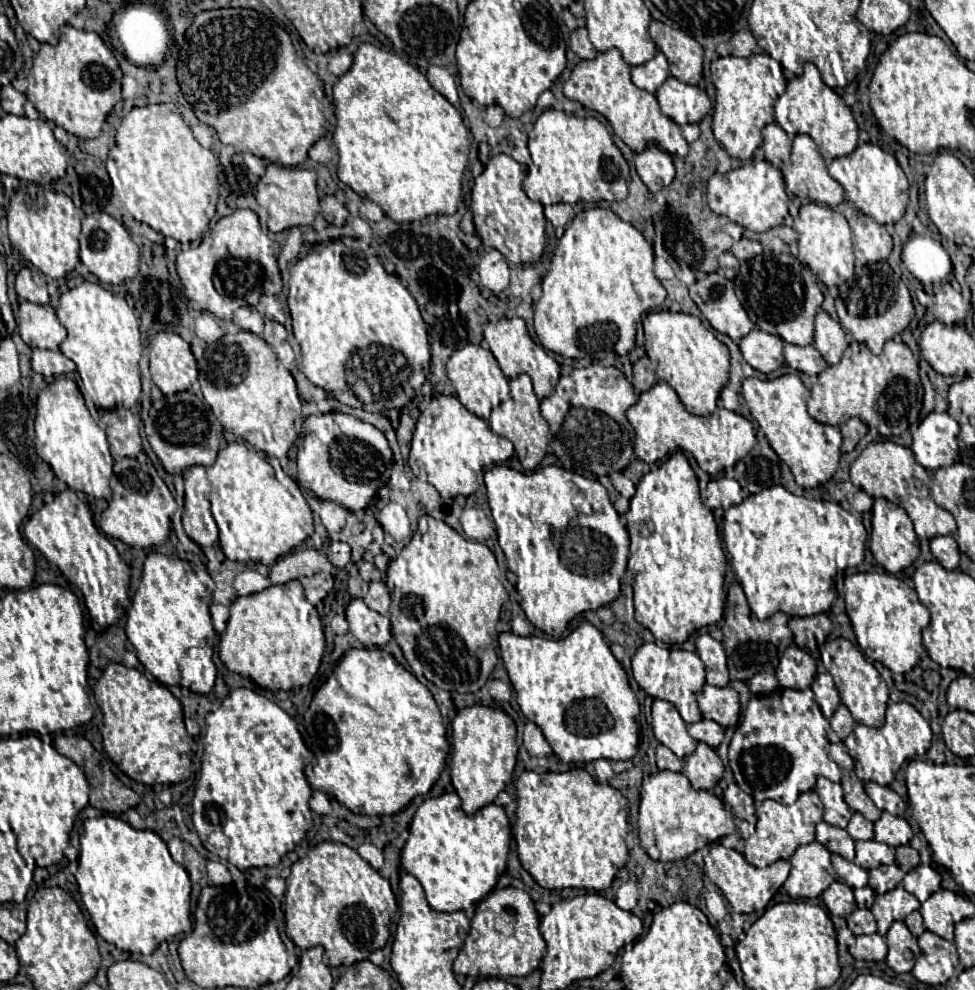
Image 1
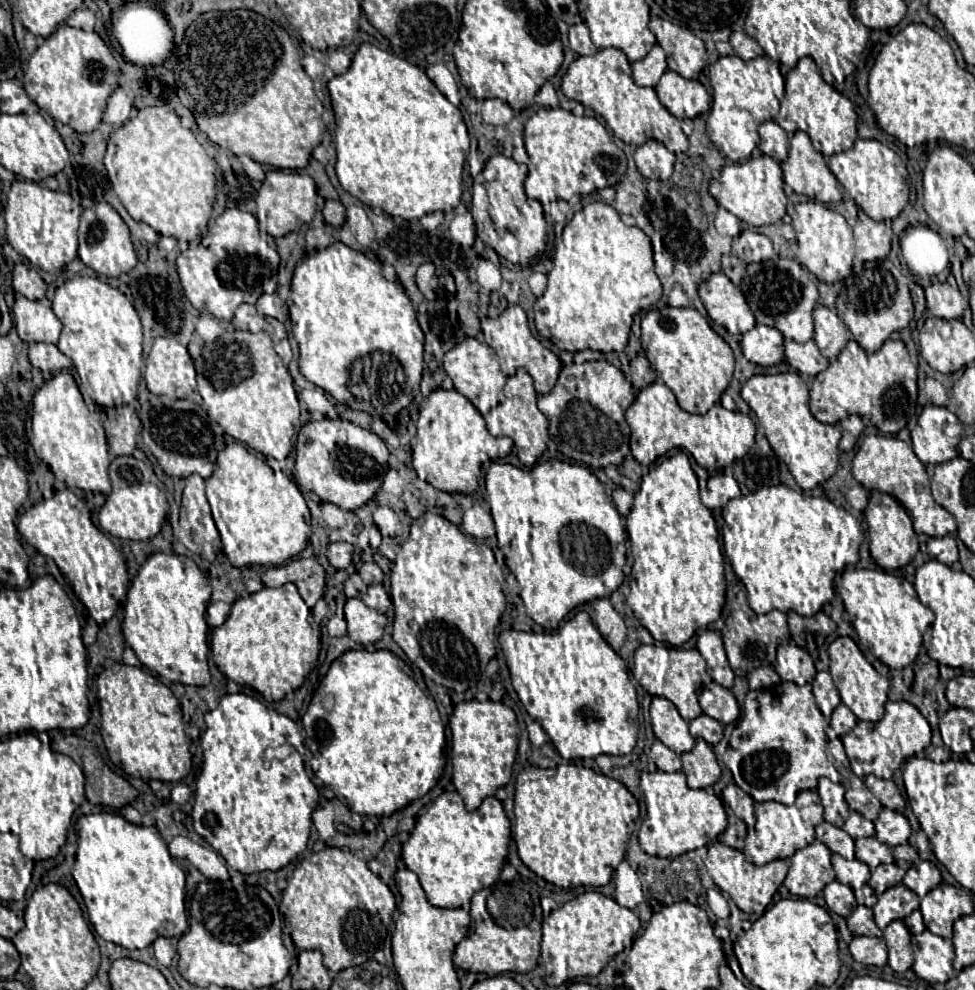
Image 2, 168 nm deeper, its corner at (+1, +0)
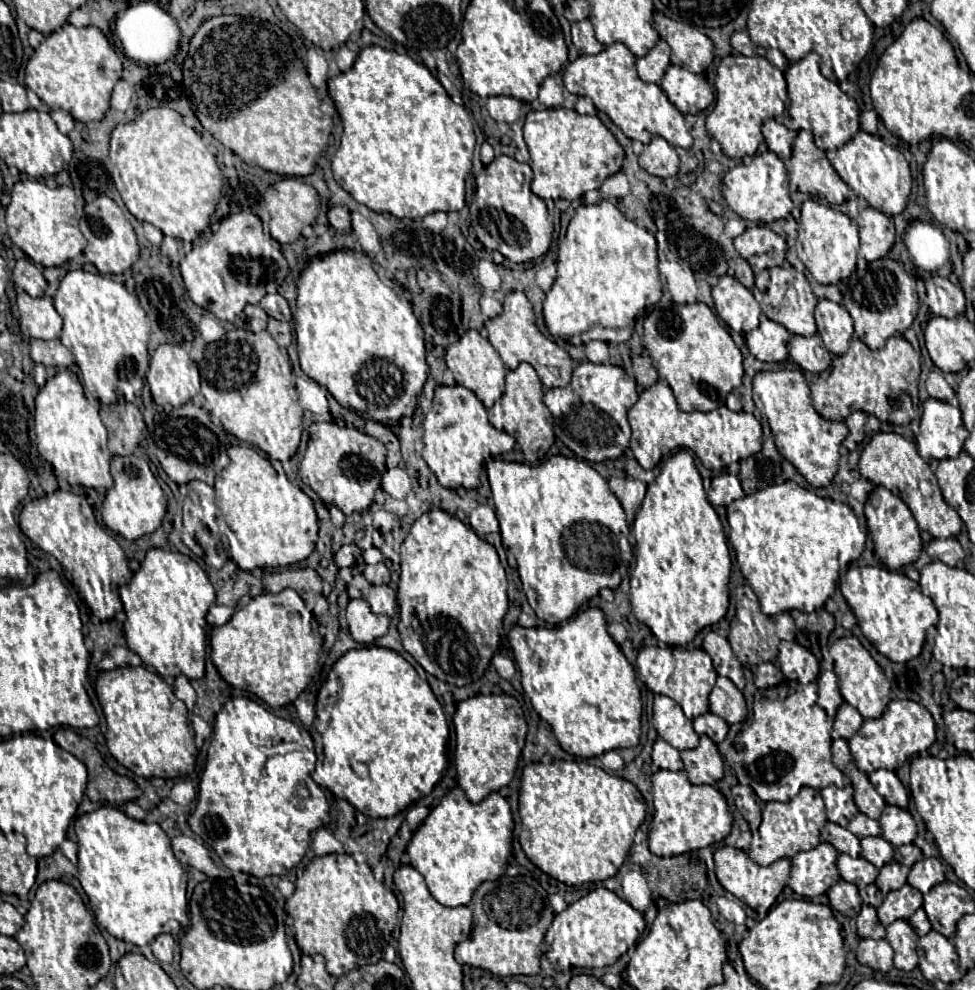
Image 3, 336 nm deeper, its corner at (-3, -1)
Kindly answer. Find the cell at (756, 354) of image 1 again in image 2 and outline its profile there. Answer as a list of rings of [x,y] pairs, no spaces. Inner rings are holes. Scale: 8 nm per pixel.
[[[757,324],[753,330],[743,334],[741,348],[743,356],[759,366],[775,366],[783,360],[781,332],[763,324]]]

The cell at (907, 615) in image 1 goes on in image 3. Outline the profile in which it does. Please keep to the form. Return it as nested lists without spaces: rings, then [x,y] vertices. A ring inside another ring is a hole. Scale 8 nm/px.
[[[881,567],[851,569],[841,581],[841,593],[855,613],[867,641],[891,661],[915,659],[923,649],[925,631],[937,623],[937,609],[933,601],[921,593],[919,583],[897,571]]]

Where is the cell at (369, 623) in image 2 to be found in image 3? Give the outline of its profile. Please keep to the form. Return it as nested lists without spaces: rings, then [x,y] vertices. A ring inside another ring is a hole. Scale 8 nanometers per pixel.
[[[351,599],[346,608],[346,618],[351,637],[363,645],[385,635],[389,627],[389,617],[373,613],[365,599]]]

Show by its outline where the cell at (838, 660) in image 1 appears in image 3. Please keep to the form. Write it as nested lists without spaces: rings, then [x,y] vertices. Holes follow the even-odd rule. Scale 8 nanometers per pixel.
[[[855,635],[841,637],[831,645],[831,658],[833,659],[833,669],[835,675],[839,677],[839,687],[841,695],[847,703],[851,703],[865,719],[875,719],[881,717],[887,703],[891,701],[891,683],[885,679],[883,669],[877,665],[877,661],[869,655],[869,651],[861,645],[861,641]]]

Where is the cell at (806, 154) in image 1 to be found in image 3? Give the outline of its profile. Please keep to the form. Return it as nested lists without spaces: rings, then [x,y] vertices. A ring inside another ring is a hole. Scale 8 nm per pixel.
[[[799,131],[793,143],[791,159],[785,162],[789,182],[801,193],[809,193],[811,197],[819,197],[829,201],[831,205],[841,205],[843,201],[847,201],[851,197],[851,189],[847,187],[847,183],[837,175],[837,171],[833,169],[833,165],[829,163],[825,151],[821,151],[819,147],[815,147],[813,143],[813,135],[811,131]]]

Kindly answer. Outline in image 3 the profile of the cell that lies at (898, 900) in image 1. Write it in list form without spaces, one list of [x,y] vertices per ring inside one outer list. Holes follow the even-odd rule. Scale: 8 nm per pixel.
[[[903,885],[897,891],[889,891],[883,905],[877,909],[877,915],[883,927],[887,927],[897,919],[907,921],[921,905],[923,905],[923,895],[915,887]]]

